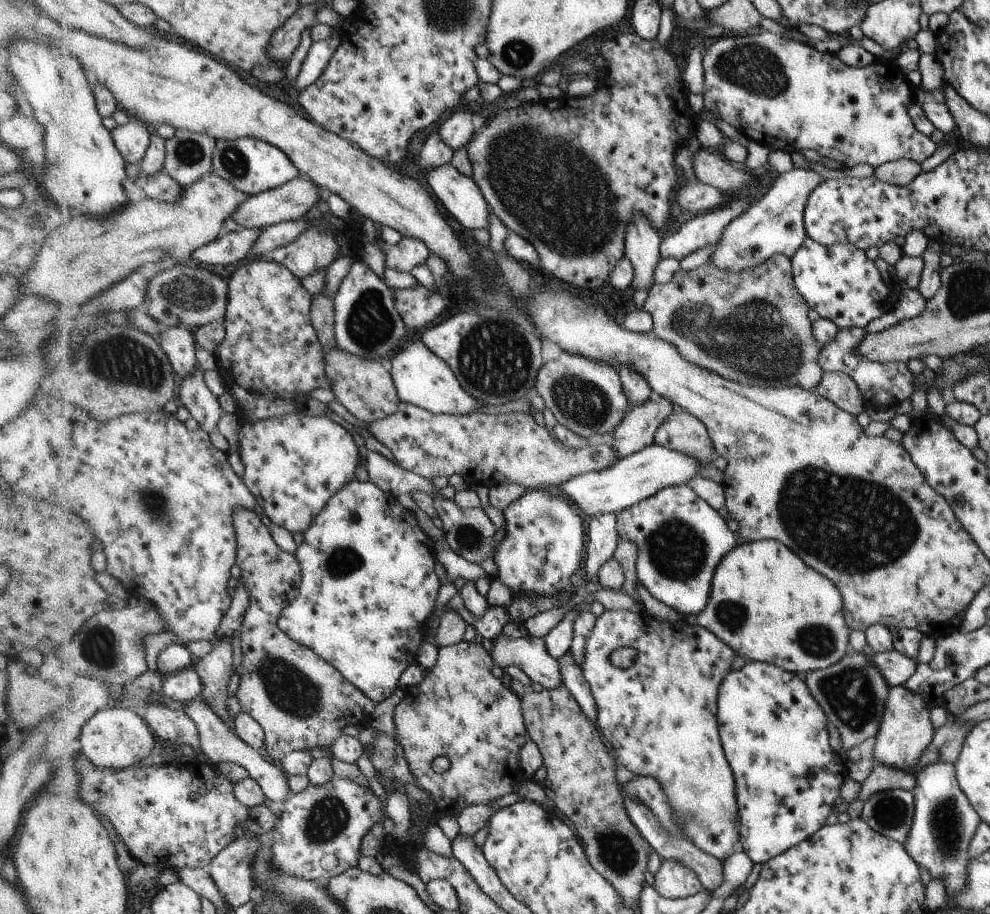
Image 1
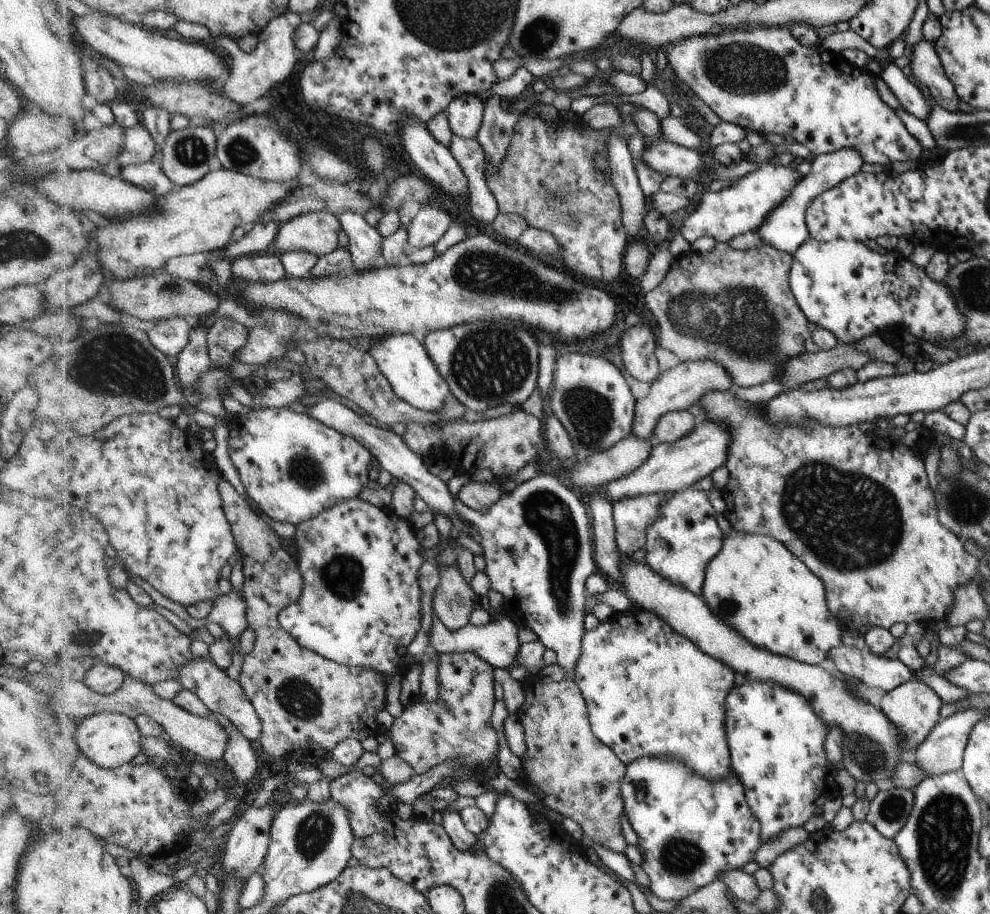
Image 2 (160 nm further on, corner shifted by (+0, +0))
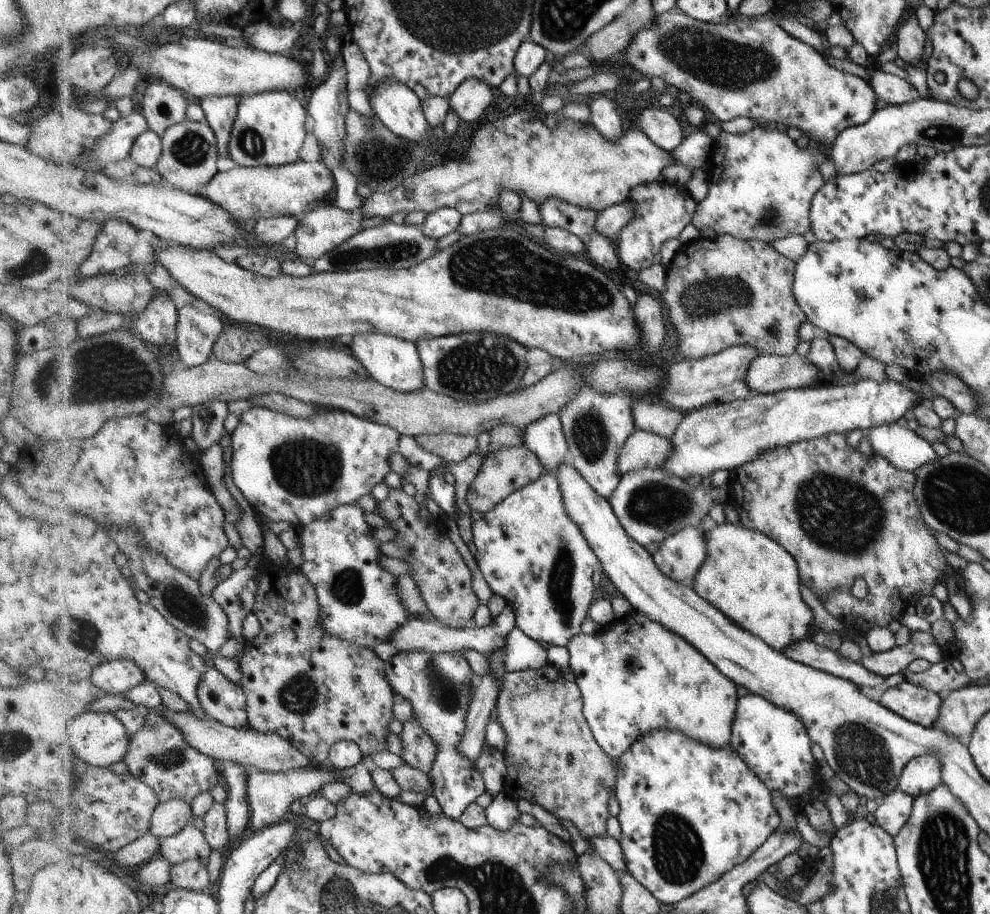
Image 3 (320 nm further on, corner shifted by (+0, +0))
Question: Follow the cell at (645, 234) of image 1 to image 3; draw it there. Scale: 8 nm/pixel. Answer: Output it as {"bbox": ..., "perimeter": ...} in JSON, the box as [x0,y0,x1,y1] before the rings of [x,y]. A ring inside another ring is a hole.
{"bbox":[589,94,625,139],"perimeter":[[[606,94],[592,97],[589,101],[589,121],[607,139],[617,139],[623,134],[625,124],[620,119],[619,108],[614,99],[608,98]]]}

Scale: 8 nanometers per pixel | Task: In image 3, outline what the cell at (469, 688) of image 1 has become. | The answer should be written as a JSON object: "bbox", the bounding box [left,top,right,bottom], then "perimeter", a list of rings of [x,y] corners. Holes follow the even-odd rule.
{"bbox":[400,718,439,775],"perimeter":[[[415,718],[403,724],[400,738],[404,749],[401,758],[408,766],[428,775],[435,764],[436,753],[439,752],[435,741],[427,735]]]}

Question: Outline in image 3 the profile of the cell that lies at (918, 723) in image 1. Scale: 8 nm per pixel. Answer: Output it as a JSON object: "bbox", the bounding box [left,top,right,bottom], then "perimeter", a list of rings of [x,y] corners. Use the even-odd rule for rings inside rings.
{"bbox":[880,680,940,726],"perimeter":[[[904,680],[884,691],[880,701],[885,707],[914,723],[936,726],[940,695]]]}

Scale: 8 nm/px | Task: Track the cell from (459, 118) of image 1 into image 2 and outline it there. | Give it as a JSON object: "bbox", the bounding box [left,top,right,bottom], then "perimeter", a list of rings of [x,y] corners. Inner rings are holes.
{"bbox":[446,94,486,139],"perimeter":[[[461,94],[446,108],[447,119],[453,134],[469,139],[477,136],[483,124],[483,110],[486,108],[483,95]]]}

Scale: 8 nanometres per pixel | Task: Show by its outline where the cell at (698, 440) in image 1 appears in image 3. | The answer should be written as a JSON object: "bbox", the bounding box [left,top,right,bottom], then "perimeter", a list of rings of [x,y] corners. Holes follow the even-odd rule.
{"bbox":[632,400,685,439],"perimeter":[[[638,400],[632,409],[632,414],[637,429],[669,439],[674,436],[685,417],[678,409],[652,400]]]}

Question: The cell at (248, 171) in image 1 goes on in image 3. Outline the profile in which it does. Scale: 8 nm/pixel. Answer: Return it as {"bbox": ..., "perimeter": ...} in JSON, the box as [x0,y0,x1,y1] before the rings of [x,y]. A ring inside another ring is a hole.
{"bbox":[231,91,308,167],"perimeter":[[[268,91],[258,95],[242,97],[239,114],[231,140],[231,156],[238,165],[247,167],[282,166],[300,161],[300,152],[308,140],[308,109],[300,98],[290,91]]]}

